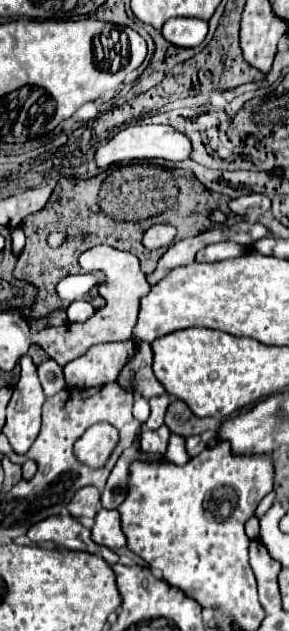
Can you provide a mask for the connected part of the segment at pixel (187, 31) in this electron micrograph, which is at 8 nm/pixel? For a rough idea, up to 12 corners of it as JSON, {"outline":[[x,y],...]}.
{"outline":[[177,17],[161,33],[177,47],[197,47],[207,35],[201,19]]}

